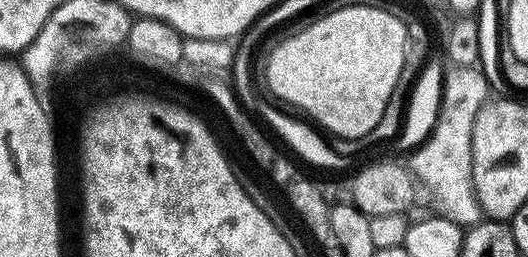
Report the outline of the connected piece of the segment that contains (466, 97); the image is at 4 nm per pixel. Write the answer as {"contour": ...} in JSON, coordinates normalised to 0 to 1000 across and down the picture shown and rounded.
{"contour":[[[862,257],[847,272],[828,479],[807,553],[784,595],[786,661],[795,689],[799,673],[797,700],[814,712],[856,790],[833,813],[835,833],[877,883],[902,875],[917,844],[896,712],[894,518],[900,455],[920,409],[922,370],[928,370],[928,342],[920,296],[907,265]]]}

